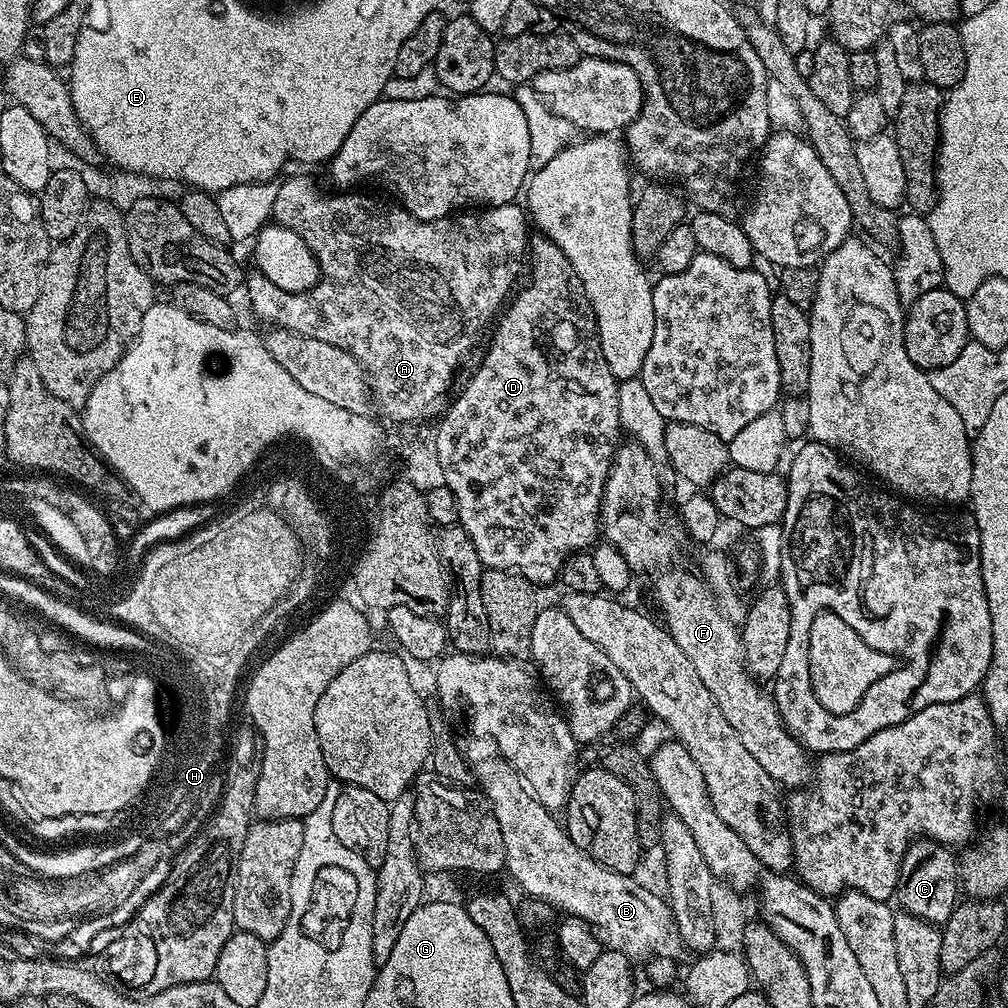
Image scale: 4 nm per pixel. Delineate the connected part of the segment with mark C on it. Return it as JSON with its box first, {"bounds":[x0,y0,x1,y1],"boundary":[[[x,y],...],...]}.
{"bounds":[894,838,962,926],"boundary":[[[917,838],[909,843],[894,893],[895,903],[900,903],[907,915],[937,926],[944,925],[950,918],[962,896],[962,872],[958,867],[958,856],[952,852],[955,851],[949,845],[940,844],[937,840]]]}

